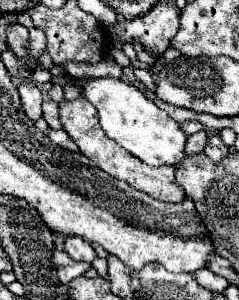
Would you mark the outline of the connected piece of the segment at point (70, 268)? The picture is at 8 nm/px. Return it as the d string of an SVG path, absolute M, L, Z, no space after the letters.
M59 250L53 252L53 262L57 266L57 274L59 274L59 280L63 284L83 276L91 268L89 262L75 262L71 256L67 256L65 252L59 252Z

